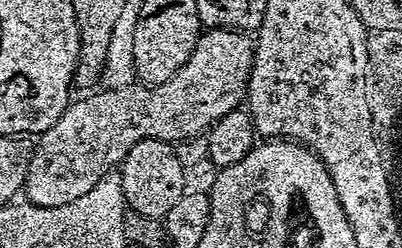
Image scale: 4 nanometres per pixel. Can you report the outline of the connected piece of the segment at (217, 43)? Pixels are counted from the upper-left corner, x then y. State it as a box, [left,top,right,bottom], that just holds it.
[23,29,254,208]

